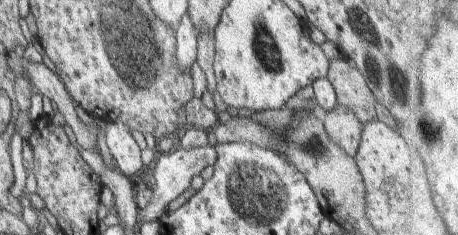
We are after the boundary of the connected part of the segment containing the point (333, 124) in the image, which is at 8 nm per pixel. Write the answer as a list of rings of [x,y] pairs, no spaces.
[[[337,106],[327,112],[324,127],[329,138],[350,157],[356,155],[364,125],[350,108]]]

